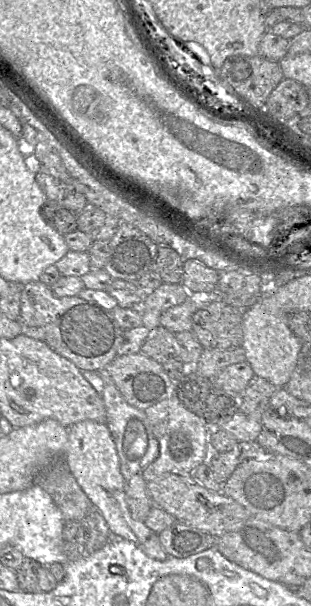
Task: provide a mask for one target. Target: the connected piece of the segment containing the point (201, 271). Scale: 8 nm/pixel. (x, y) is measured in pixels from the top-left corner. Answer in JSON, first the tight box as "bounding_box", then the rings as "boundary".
{"bounding_box":[182,260,219,294],"boundary":[[[198,260],[183,262],[182,285],[189,294],[216,293],[219,281],[219,272],[206,266]]]}

